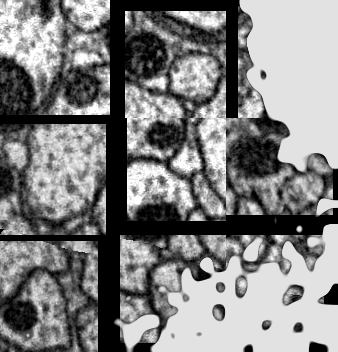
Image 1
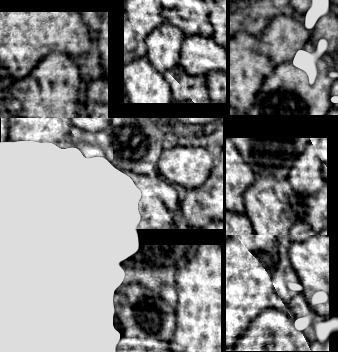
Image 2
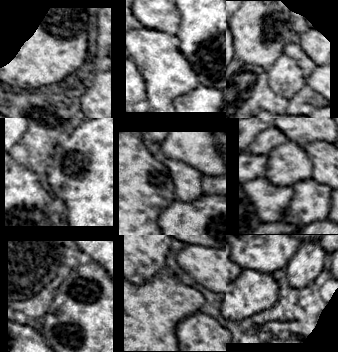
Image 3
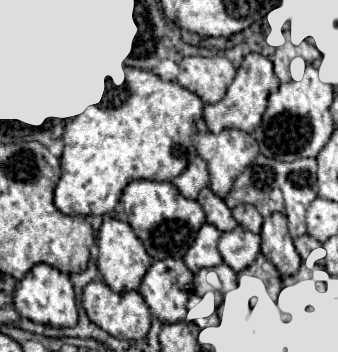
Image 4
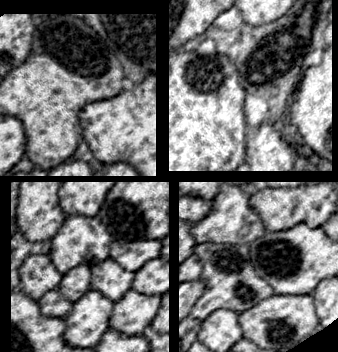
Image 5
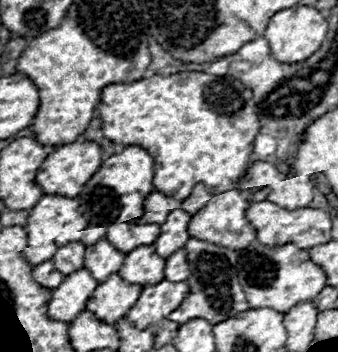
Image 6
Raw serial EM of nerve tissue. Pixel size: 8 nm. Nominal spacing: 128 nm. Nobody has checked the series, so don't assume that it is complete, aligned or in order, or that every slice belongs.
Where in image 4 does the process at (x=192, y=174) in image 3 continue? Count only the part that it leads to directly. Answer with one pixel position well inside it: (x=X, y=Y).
(x=195, y=177)

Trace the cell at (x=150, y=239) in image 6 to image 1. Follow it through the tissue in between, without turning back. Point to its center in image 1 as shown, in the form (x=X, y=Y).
(x=186, y=247)

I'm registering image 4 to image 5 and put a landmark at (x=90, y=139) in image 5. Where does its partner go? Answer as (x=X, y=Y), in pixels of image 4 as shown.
(x=92, y=207)

